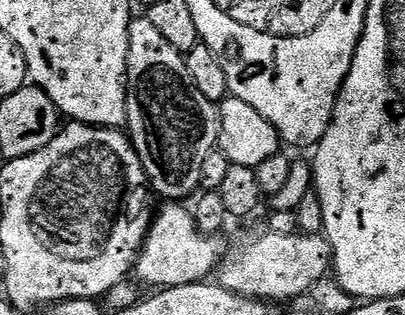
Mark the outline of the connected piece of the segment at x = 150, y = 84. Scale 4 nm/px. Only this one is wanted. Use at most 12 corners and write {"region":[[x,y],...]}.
{"region":[[147,18],[133,19],[126,132],[153,193],[187,201],[217,105]]}

